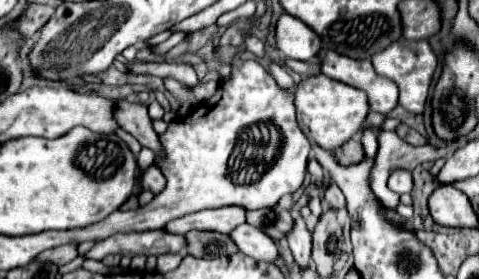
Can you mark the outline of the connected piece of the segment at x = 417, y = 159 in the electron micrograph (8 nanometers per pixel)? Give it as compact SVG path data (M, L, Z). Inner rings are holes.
M378 132L378 154L374 158L374 168L370 170L372 192L382 200L386 208L396 208L400 200L396 200L396 194L390 192L386 186L390 172L394 172L396 168L414 170L422 162L446 156L446 152L448 148L432 148L432 146L414 148L408 142L400 140L394 132Z

